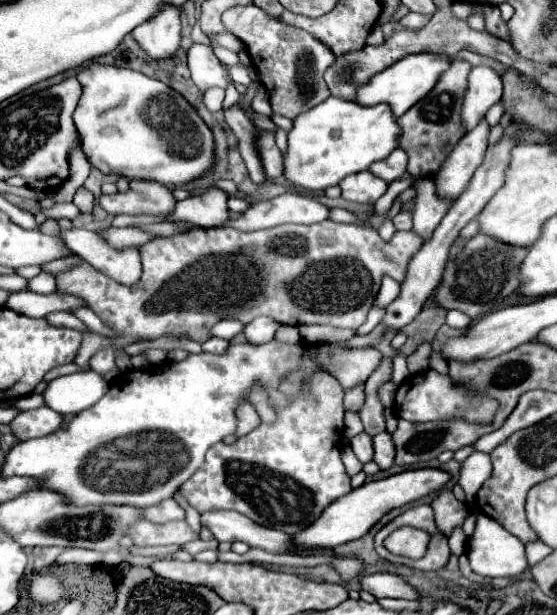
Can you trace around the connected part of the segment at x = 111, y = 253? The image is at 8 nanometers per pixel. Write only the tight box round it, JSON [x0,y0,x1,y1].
[62,231,142,285]

